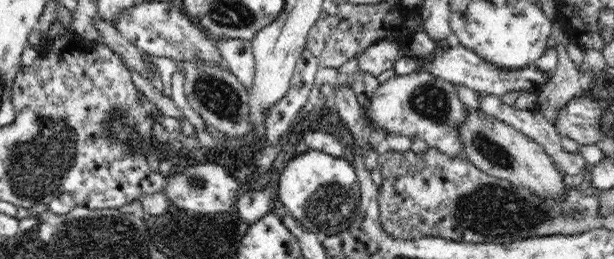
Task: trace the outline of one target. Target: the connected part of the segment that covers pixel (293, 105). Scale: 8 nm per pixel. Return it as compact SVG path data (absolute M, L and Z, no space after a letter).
M305 47L297 61L287 94L264 112L267 145L282 143L280 136L285 135L290 125L297 120L298 113L313 90L313 82L317 76L317 60L313 51Z

